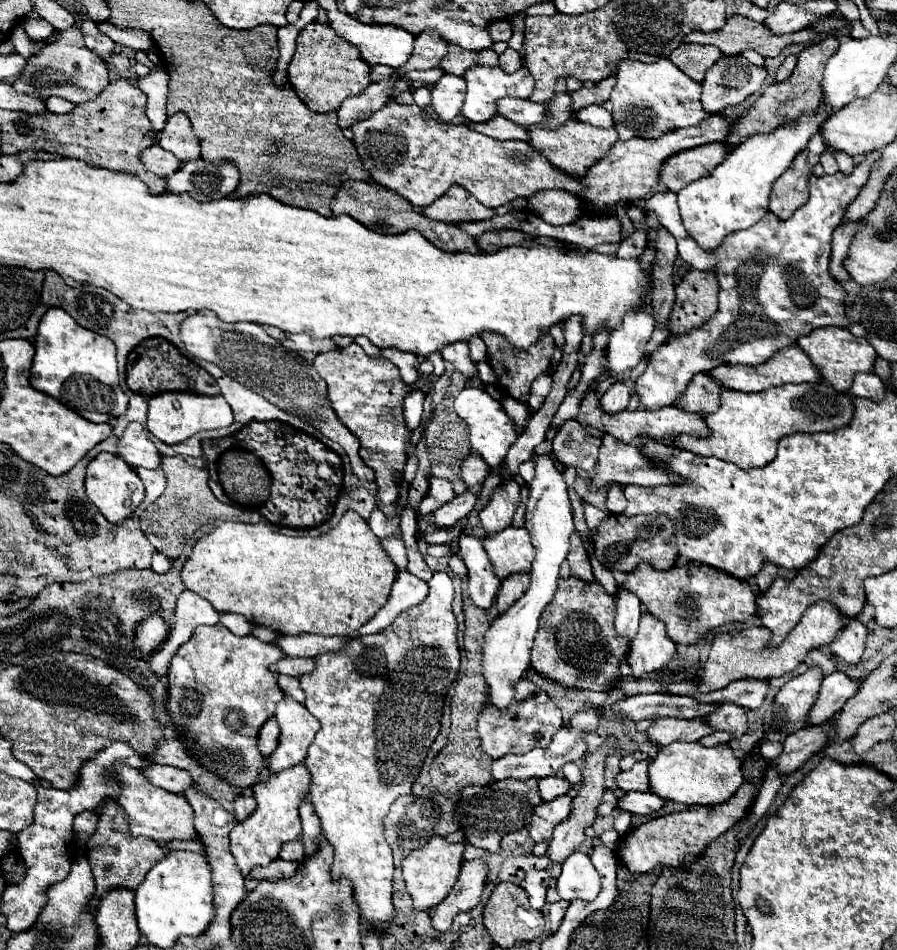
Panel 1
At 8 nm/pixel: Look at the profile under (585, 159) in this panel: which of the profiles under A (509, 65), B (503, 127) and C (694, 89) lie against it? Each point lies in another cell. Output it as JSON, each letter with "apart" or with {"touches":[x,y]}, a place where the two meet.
{"A":"apart","B":{"touches":[527,134]},"C":{"touches":[616,132]}}

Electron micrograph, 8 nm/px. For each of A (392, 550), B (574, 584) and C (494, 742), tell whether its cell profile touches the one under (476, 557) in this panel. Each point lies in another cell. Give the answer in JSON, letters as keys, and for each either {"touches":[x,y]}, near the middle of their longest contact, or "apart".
{"A":"apart","B":"apart","C":"apart"}

